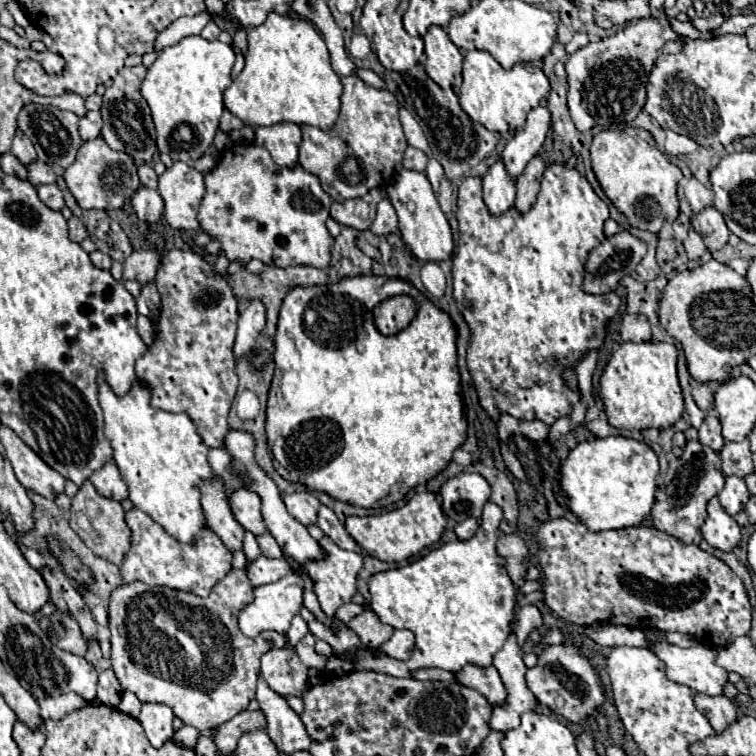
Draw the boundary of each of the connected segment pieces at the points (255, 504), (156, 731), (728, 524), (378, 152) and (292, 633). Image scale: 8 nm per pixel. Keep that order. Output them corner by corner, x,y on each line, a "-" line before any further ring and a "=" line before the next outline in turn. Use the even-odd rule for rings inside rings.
245,487
235,489
231,495
231,509
235,519
253,535
267,531
261,517
261,499
257,493
247,491
=
141,703
141,715
139,723
143,725
147,739
153,747
161,747
167,739
173,737
173,711
167,705
161,703
=
713,497
707,503
707,517
701,527
705,541
721,551
731,551
741,541
741,527
737,521
721,507
719,499
=
347,75
341,79
341,83
343,95
337,123
331,129
301,125
303,141
299,145
299,165
317,175
323,191
331,195
335,201
355,199
359,195
365,195
373,187
387,187
387,183
391,183
393,179
395,163
403,159
403,153
407,149
407,139
399,121
399,103
395,95
387,89
375,89
371,85
365,85
357,75
=
295,615
293,621
291,621
291,627
289,627
289,631
287,631
287,639
289,639
289,643
291,643
291,645
297,645
307,633
309,633
309,629
307,629
305,619
303,619
301,615

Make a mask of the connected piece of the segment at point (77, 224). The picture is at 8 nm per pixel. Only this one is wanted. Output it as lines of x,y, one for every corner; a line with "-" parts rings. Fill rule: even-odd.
71,217
69,219
69,239
75,241
75,243
81,243
85,237
87,237
85,225
77,217

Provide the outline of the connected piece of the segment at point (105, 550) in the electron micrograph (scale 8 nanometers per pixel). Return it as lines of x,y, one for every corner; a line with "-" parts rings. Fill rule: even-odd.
87,479
77,495
71,499
71,519
69,519
69,525
71,529
83,539
83,543
99,557
105,557
105,559
111,559
115,565
121,563
123,555
127,553
127,543
129,543
129,531
127,531
127,525
125,525
125,519
123,519
123,507
119,501
115,499
109,499
109,497
103,497
97,493
97,489
93,487
93,483
-
89,529
95,529
101,537
103,537
103,543
95,543
89,535

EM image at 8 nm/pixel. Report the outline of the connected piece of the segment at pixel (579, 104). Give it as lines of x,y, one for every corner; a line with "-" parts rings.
661,13
659,19
631,21
625,29
615,35
589,43
583,49
569,55
565,63
569,83
569,111
579,131
589,131
595,125
613,127
631,123
645,103
647,75
657,59
657,53
665,41
677,39
679,35
667,25
667,17

